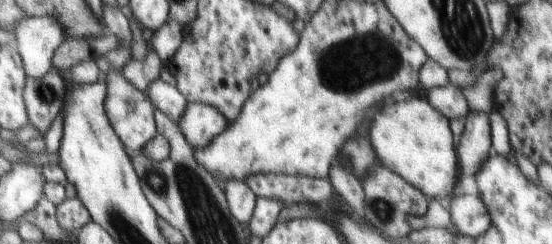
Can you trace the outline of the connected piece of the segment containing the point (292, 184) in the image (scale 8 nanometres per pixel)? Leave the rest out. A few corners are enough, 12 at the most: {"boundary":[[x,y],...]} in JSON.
{"boundary":[[253,175],[256,198],[328,203],[329,178]]}

